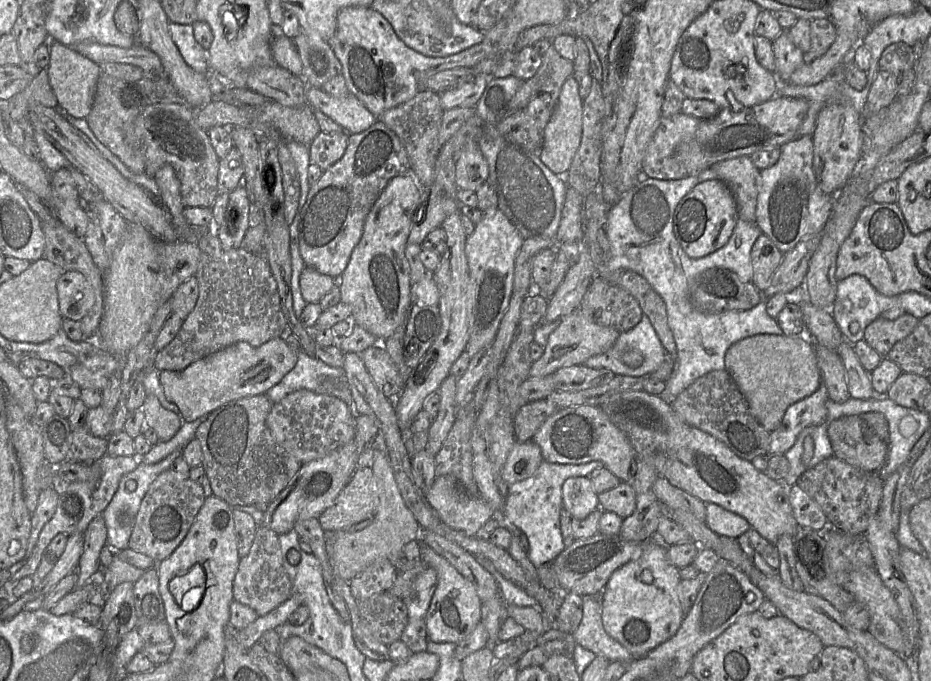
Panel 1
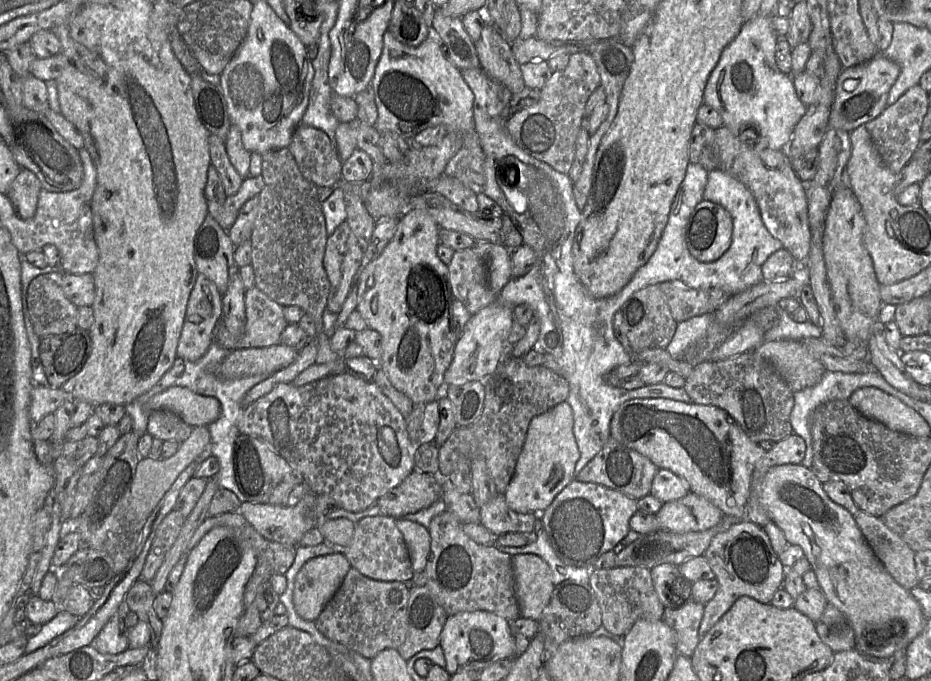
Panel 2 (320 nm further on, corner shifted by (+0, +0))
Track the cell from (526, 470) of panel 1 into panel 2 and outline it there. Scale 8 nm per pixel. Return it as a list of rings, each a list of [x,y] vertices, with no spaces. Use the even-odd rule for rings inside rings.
[[[564,401],[534,417],[518,457],[513,477],[505,491],[506,504],[519,513],[539,514],[575,479],[575,465],[580,453],[573,434],[573,412]]]

